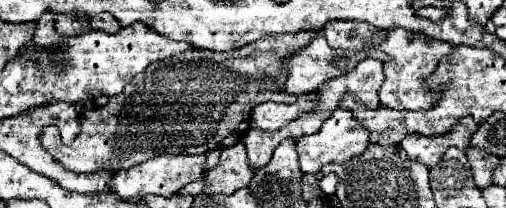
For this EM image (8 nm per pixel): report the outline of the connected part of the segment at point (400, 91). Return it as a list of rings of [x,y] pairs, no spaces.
[[[388,29],[388,39],[380,47],[390,55],[390,61],[384,63],[386,80],[379,91],[380,103],[390,109],[410,109],[410,111],[426,111],[436,105],[442,95],[442,89],[428,89],[426,77],[434,73],[438,61],[454,51],[452,45],[442,45],[442,41],[426,41],[422,33],[410,33],[406,29]]]

